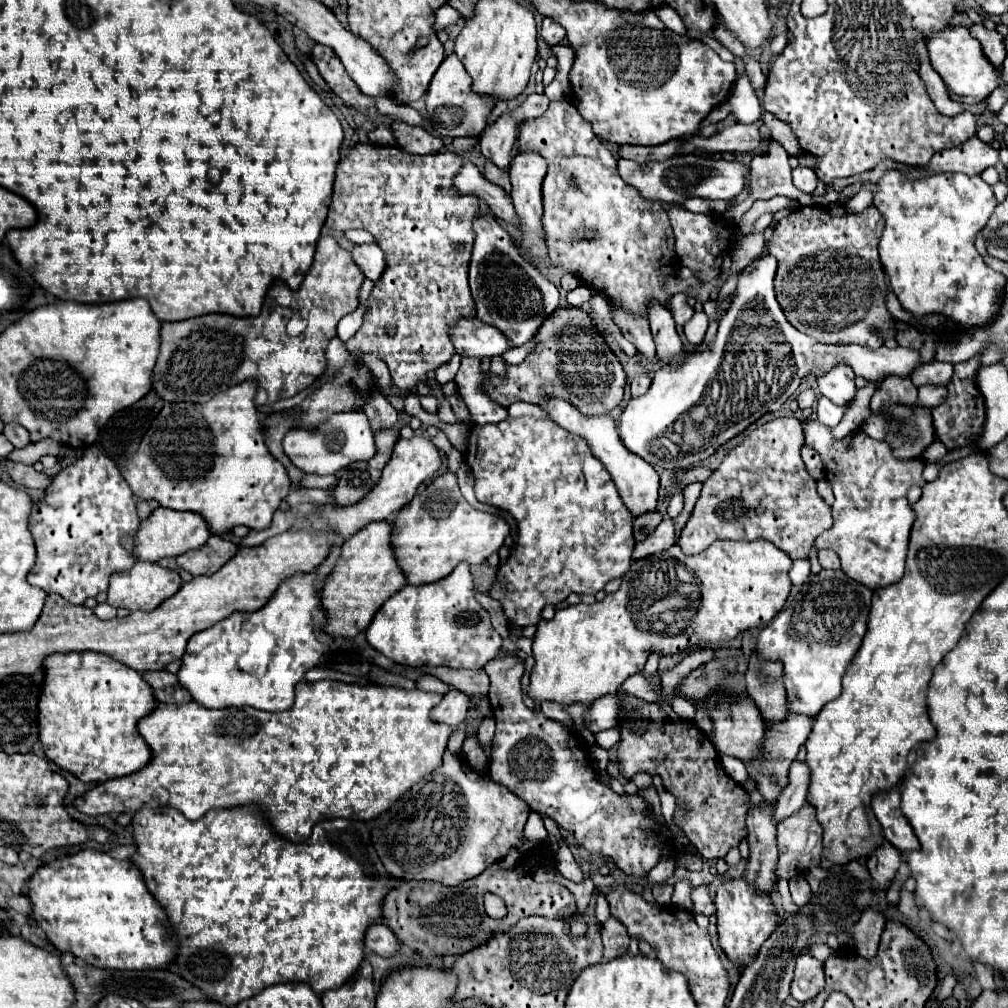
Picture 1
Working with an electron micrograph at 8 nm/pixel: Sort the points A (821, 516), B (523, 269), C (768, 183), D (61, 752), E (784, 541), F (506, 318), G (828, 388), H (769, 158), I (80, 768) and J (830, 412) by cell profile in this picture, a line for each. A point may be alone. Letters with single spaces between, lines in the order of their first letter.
A E
B F
C H
D I
G
J

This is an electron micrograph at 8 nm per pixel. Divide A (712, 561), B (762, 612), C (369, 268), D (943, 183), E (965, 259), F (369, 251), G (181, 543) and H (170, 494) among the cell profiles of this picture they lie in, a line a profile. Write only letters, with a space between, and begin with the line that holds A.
A B
C F
D E
G
H

